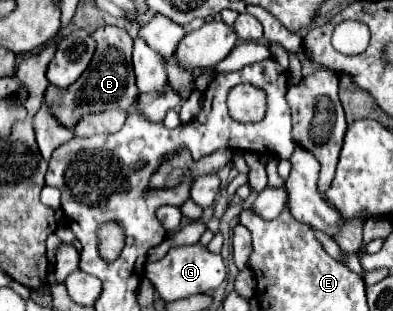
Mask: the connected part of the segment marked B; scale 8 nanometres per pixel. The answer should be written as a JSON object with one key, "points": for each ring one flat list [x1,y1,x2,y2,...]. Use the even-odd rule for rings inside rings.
{"points":[[101,26,91,36,97,42,97,46,89,68,69,88,57,88,49,84,45,90,45,100,51,112,55,112,57,120,67,124,69,128,77,124,83,112,97,112,97,110,101,112,107,108,131,108,131,102,135,102,139,94,131,64,131,50,133,50,131,36,115,26]]}

